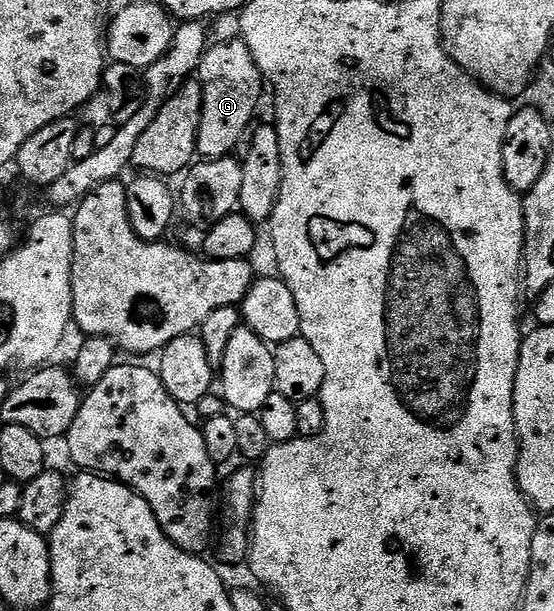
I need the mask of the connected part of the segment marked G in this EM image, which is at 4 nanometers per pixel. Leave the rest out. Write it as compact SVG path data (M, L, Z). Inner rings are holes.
M234 39L225 41L222 45L210 44L195 77L201 82L203 91L197 136L198 154L205 159L228 157L236 150L239 139L243 139L243 135L250 132L254 124L253 116L257 113L257 104L261 101L261 89L263 90L259 67L244 41Z

